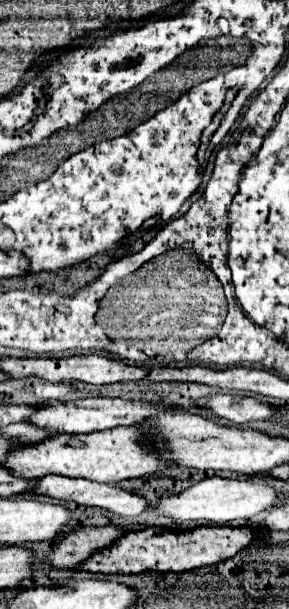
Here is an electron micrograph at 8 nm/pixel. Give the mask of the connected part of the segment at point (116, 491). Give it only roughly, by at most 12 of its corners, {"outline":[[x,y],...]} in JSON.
{"outline":[[48,474],[34,494],[140,516],[148,500],[88,478]]}

